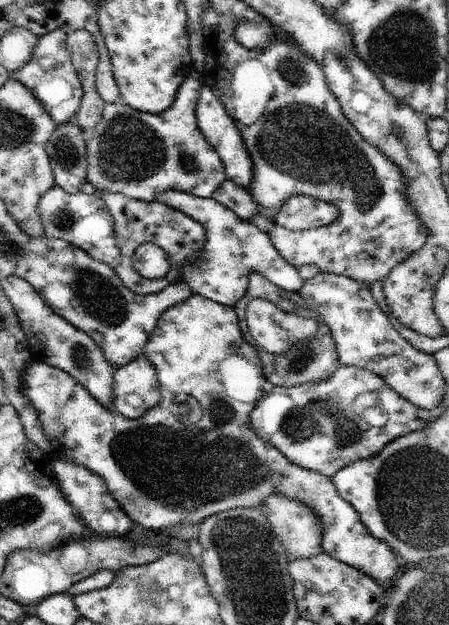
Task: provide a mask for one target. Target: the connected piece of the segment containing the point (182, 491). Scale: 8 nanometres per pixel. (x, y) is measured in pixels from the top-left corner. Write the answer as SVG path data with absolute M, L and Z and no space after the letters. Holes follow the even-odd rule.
M192 293L192 295L188 296L183 302L174 304L163 312L161 318L157 320L155 330L153 330L147 344L143 347L141 354L149 358L149 362L153 364L153 368L155 368L155 372L157 372L161 398L159 404L157 404L155 408L151 408L145 416L141 416L139 420L131 420L117 412L105 410L105 408L103 408L103 406L101 406L101 404L99 404L99 402L97 402L79 382L77 382L77 380L71 378L70 374L67 374L67 372L60 368L45 364L45 362L35 362L31 360L31 364L29 364L29 366L23 370L23 374L21 374L19 392L21 392L21 396L25 396L25 398L33 404L39 422L41 422L41 428L43 428L43 432L45 432L45 436L47 436L47 440L50 442L49 446L51 446L52 457L58 455L61 460L73 462L73 464L77 464L77 466L85 466L87 470L99 474L99 476L105 480L105 486L107 486L109 494L115 497L117 504L121 506L123 512L125 512L131 520L134 520L137 526L141 526L147 530L160 530L166 527L177 526L177 524L183 524L183 526L189 526L189 524L191 524L191 526L193 526L193 524L197 524L197 522L202 523L205 518L209 518L209 516L221 511L243 507L263 509L263 500L265 500L269 494L275 494L275 492L277 492L277 494L283 494L283 496L287 496L287 498L291 498L291 500L303 502L305 506L309 506L309 508L319 516L319 522L321 522L321 528L323 528L323 542L321 542L321 546L325 553L329 554L331 558L339 559L341 562L353 568L358 568L363 574L371 576L373 580L387 585L390 579L393 578L393 576L399 575L404 567L398 554L391 546L389 546L387 542L375 538L367 530L367 527L361 522L357 511L351 504L345 502L345 500L339 496L333 481L329 477L320 472L307 470L302 466L297 466L297 464L289 462L277 448L273 448L269 442L263 442L263 440L251 430L251 426L249 426L250 413L255 408L257 402L261 400L261 397L272 388L272 384L265 378L265 374L263 374L261 360L255 349L254 346L243 339L243 334L241 334L241 330L239 329L239 320L237 319L237 313L234 307L225 306L225 304L219 304L204 296ZM197 406L201 408L201 419L198 422L190 424L187 420L189 418L188 411Z

